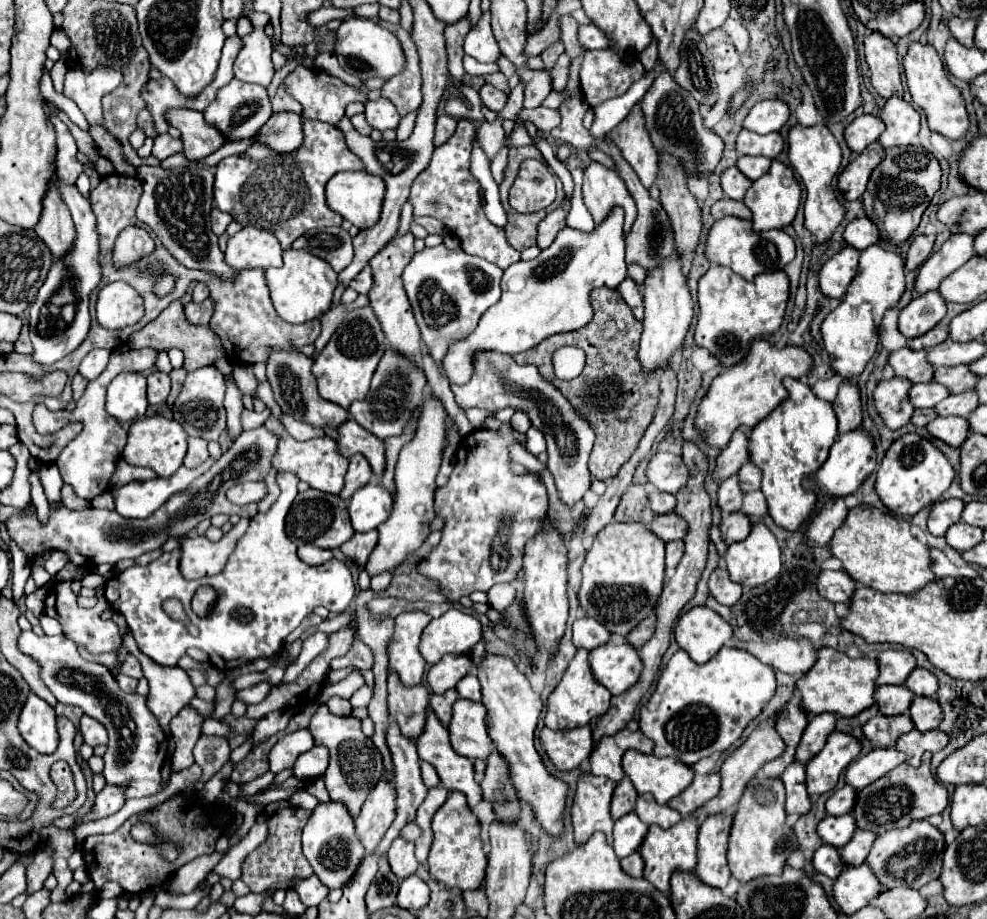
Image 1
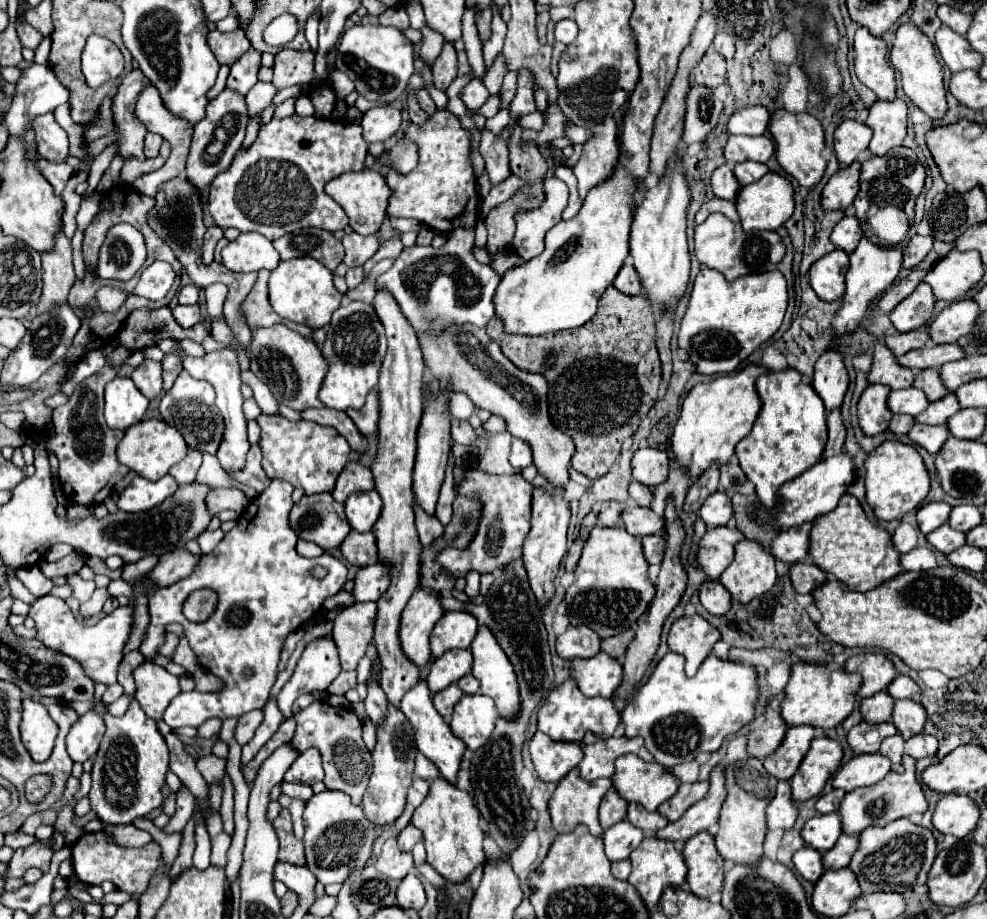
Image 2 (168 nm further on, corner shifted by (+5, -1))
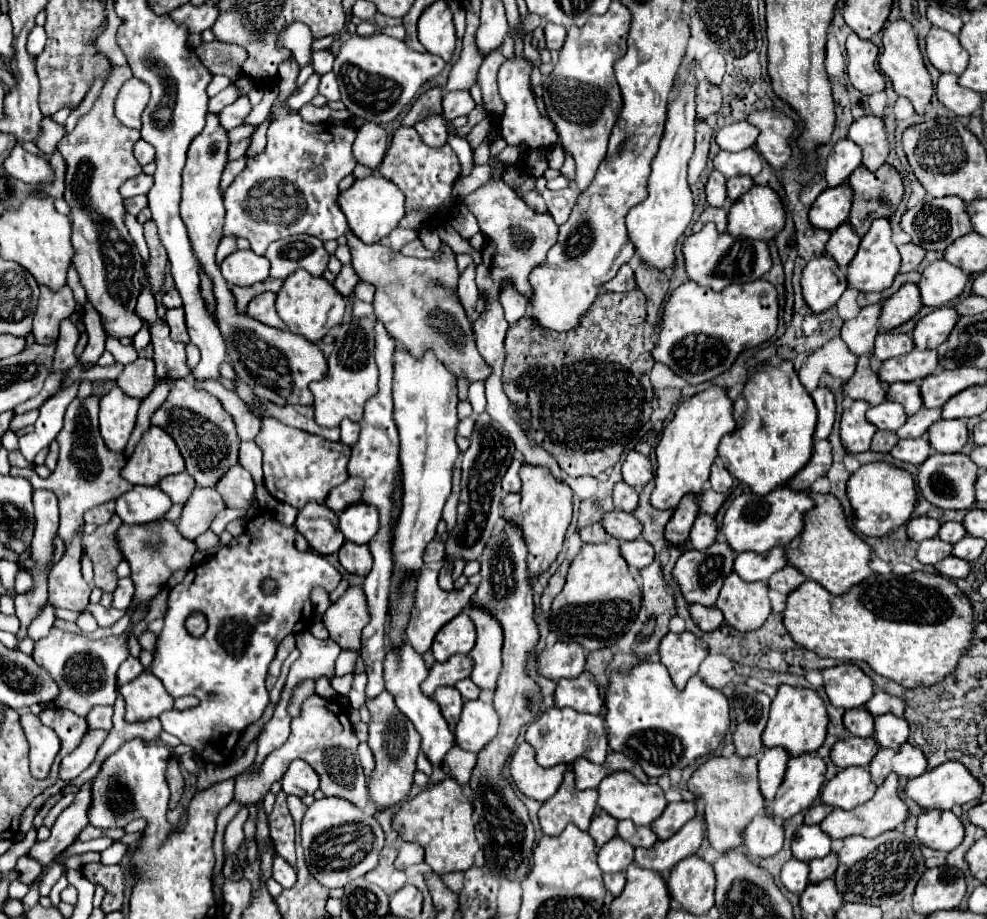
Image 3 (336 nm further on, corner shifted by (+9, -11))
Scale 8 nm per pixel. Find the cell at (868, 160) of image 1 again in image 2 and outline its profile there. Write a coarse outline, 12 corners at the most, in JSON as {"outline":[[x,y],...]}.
{"outline":[[860,162],[840,168],[822,190],[824,210],[846,210],[858,194]]}

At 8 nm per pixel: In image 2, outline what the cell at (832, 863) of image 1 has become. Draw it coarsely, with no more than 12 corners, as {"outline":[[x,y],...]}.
{"outline":[[808,846],[792,856],[802,878],[816,882],[824,872],[820,852]]}

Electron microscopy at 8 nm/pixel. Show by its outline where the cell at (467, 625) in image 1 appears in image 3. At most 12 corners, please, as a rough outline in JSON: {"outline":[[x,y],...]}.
{"outline":[[458,614],[434,638],[436,662],[468,654],[474,622]]}

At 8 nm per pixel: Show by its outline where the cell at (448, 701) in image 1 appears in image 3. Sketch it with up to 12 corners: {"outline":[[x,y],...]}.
{"outline":[[438,688],[434,700],[444,720],[456,726],[464,706],[456,688]]}

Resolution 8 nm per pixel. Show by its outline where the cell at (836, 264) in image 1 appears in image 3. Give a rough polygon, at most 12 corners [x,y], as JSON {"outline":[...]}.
{"outline":[[830,256],[810,260],[802,272],[812,312],[832,308],[846,276]]}

